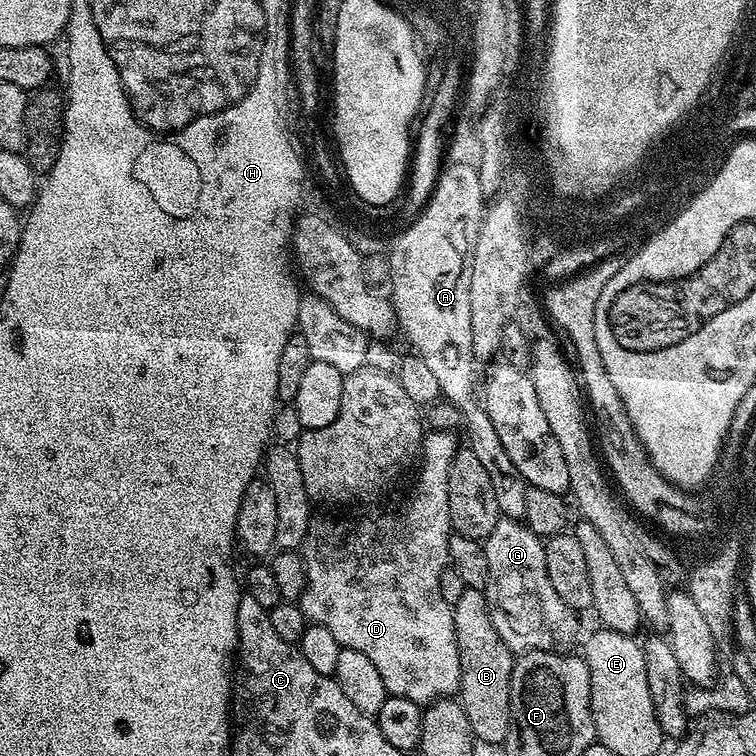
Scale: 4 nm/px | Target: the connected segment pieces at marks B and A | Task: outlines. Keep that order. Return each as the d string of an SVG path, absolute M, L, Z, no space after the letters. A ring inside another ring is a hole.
M465 588L462 598L452 605L454 618L454 634L458 642L458 662L460 663L460 690L458 699L466 710L466 722L470 722L470 730L477 741L484 744L503 745L506 734L510 730L510 678L514 654L498 638L498 630L494 630L494 622L490 618L488 600L479 588Z
M452 162L448 166L451 172L441 171L432 189L432 196L423 207L420 223L408 232L403 239L395 237L392 251L387 253L388 280L392 283L392 309L396 312L399 331L412 343L411 351L419 356L438 381L440 395L447 403L456 404L462 410L468 410L472 404L472 387L476 380L472 377L472 335L470 334L470 263L466 245L471 246L476 240L479 214L486 211L486 200L480 186L480 176L475 167L468 163L465 168L458 168Z

